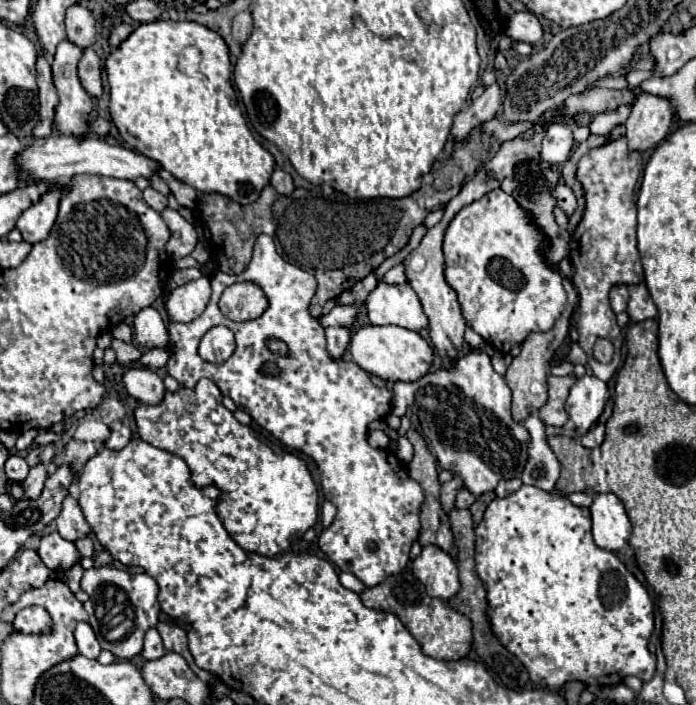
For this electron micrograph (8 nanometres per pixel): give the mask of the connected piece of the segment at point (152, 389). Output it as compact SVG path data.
M147 367L127 369L123 375L123 383L129 395L135 397L139 403L159 403L159 399L163 399L165 385L153 369Z

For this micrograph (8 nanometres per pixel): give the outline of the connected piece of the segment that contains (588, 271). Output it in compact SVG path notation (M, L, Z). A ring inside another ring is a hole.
M619 137L605 143L579 161L577 179L585 189L587 207L575 233L571 235L571 263L575 267L573 285L579 291L579 305L573 313L573 323L579 331L579 343L589 355L589 367L601 381L609 381L621 365L621 329L615 321L615 313L609 305L609 289L613 285L629 285L643 281L641 257L637 251L637 207L633 191L641 173L641 155L627 149L627 139ZM599 337L609 339L615 345L615 357L611 363L599 363L593 359L593 345Z

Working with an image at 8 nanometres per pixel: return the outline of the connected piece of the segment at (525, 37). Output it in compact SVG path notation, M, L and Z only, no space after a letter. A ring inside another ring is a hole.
M525 11L525 13L515 13L507 25L507 31L505 31L511 39L515 41L527 41L531 45L535 45L537 41L541 41L545 37L545 29L543 25L539 23L539 19Z

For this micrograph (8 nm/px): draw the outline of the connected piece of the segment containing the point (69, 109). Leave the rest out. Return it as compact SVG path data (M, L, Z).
M63 41L57 45L57 53L53 59L53 83L59 93L59 105L55 107L55 131L63 135L83 137L89 133L89 113L93 111L93 99L85 93L79 77L77 77L77 63L81 59L81 49L69 41Z

